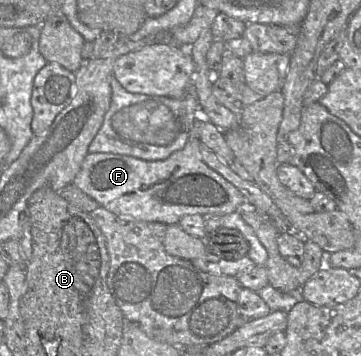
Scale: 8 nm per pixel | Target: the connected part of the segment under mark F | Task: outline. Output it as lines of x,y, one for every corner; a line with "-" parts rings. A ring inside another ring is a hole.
195,121
185,147
165,160
145,161
111,153
89,153
73,184
101,207
125,220
173,225
186,215
224,216
247,206
239,190
203,162
198,155
199,142

